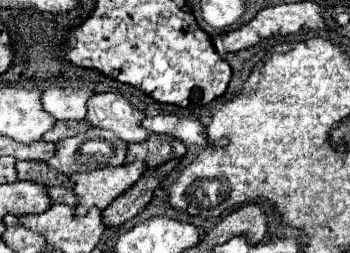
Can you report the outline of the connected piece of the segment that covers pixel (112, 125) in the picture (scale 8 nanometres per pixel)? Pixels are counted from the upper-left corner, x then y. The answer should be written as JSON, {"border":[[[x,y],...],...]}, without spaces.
{"border":[[[106,92],[106,94],[94,94],[88,100],[88,116],[86,120],[92,126],[112,130],[120,140],[124,142],[144,142],[148,138],[148,132],[140,128],[144,120],[144,112],[132,106],[122,94]]]}

